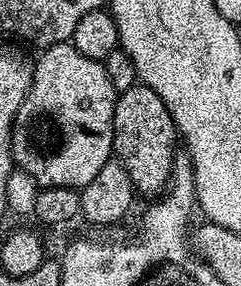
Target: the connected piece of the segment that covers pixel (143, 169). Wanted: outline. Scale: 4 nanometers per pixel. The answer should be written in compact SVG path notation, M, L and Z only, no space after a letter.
M139 82L117 93L114 101L113 155L122 161L124 170L128 170L135 193L154 196L157 192L167 191L174 175L174 147L177 144L179 147L180 137L174 119L156 90Z

